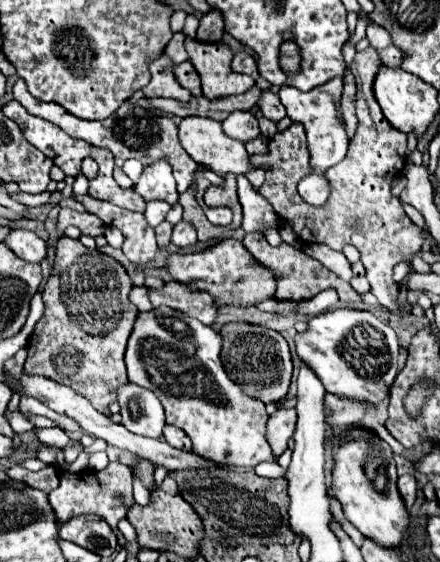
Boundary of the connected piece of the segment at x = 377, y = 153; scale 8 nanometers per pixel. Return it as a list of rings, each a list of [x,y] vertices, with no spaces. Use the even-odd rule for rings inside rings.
[[[373,46],[357,52],[349,64],[357,80],[357,134],[349,142],[347,158],[329,168],[331,196],[323,208],[313,208],[304,202],[297,192],[297,182],[309,174],[309,152],[305,144],[305,130],[301,124],[291,124],[283,134],[277,134],[269,142],[269,154],[251,156],[255,166],[267,166],[265,182],[259,188],[261,196],[273,206],[277,216],[285,220],[303,244],[327,244],[333,250],[341,250],[345,244],[353,244],[365,266],[365,276],[371,284],[371,294],[391,312],[405,316],[411,314],[411,306],[397,304],[399,286],[393,282],[393,268],[413,256],[423,246],[423,234],[405,214],[399,198],[391,194],[393,180],[403,172],[407,136],[387,124],[375,96],[373,80],[381,68],[381,58]]]

